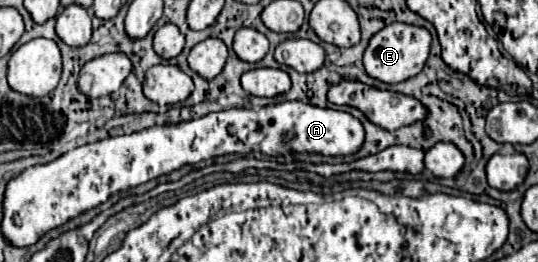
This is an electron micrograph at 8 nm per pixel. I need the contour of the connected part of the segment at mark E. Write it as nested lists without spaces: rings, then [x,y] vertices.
[[[391,23],[371,37],[363,55],[363,65],[371,77],[381,79],[385,83],[399,83],[417,75],[423,69],[429,55],[429,47],[431,33],[425,27],[413,27],[409,23]]]

